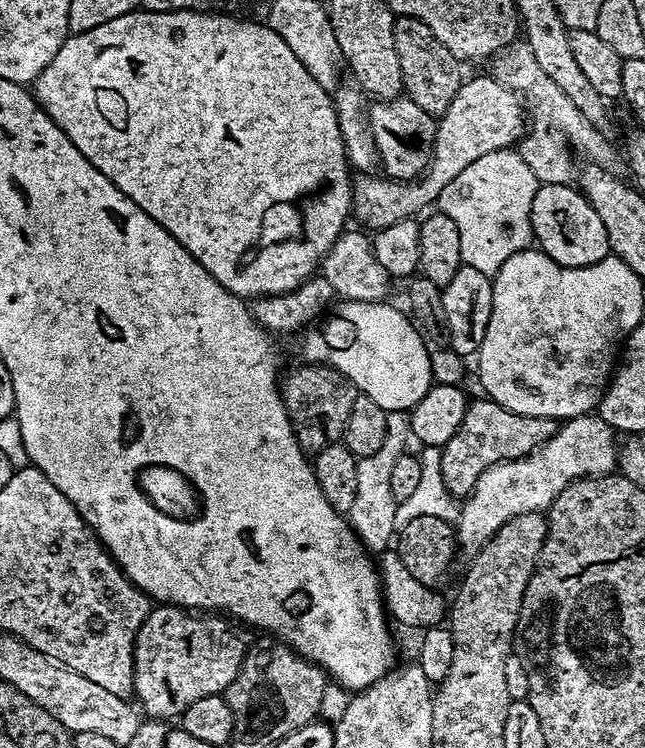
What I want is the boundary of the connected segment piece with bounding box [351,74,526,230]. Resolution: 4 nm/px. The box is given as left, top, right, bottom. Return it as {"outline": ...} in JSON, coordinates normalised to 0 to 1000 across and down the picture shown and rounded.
{"outline":[[[757,99],[721,106],[698,142],[679,156],[670,210],[657,234],[643,241],[609,241],[589,233],[553,234],[546,247],[544,287],[555,298],[566,299],[558,302],[575,307],[650,290],[664,281],[656,278],[668,273],[671,277],[681,269],[685,254],[691,254],[729,217],[741,217],[747,206],[792,199],[814,175],[816,156],[802,124]]]}

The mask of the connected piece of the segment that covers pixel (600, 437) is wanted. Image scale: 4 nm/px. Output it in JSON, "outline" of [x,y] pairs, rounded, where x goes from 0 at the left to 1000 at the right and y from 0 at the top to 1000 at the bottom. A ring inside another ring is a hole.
{"outline":[[[913,553],[891,556],[888,561],[876,561],[862,574],[862,579],[839,596],[825,603],[811,615],[783,615],[780,620],[760,623],[744,635],[736,652],[718,670],[704,701],[710,733],[721,745],[730,746],[744,737],[747,729],[764,717],[791,693],[803,693],[803,687],[817,684],[842,686],[893,642],[905,642],[910,636],[940,636],[953,632],[958,626],[958,583],[940,563],[929,555]]]}

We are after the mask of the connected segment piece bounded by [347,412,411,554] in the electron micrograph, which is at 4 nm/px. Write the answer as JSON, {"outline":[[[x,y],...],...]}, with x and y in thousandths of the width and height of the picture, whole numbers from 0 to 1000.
{"outline":[[[603,551],[600,556],[600,578],[597,590],[584,606],[560,610],[553,614],[553,656],[549,672],[540,683],[540,697],[546,709],[557,718],[566,734],[575,739],[589,741],[603,734],[602,725],[609,723],[612,711],[611,694],[617,672],[606,659],[606,626],[612,614],[628,606],[629,594],[636,591],[637,572],[633,568],[633,556],[625,551]]]}

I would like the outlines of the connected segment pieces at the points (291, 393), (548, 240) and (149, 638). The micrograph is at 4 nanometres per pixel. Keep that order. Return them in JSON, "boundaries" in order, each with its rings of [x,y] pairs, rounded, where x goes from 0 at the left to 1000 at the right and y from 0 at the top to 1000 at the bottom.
{"boundaries":[[[[476,484],[467,485],[467,492],[459,492],[447,504],[439,504],[434,513],[434,529],[440,533],[440,545],[447,549],[447,557],[453,566],[453,579],[459,582],[459,588],[465,594],[465,598],[471,600],[473,606],[488,607],[501,602],[509,594],[519,594],[532,584],[533,571],[536,570],[536,559],[543,559],[543,543],[549,543],[549,532],[555,528],[550,516],[530,501],[522,492],[505,492],[501,487],[479,487]]],[[[839,246],[828,259],[825,314],[839,337],[873,358],[901,358],[944,341],[940,306],[915,270],[891,250]]],[[[265,807],[237,811],[214,842],[205,870],[205,922],[225,959],[265,964],[265,957],[278,960],[295,939],[340,930],[353,921],[388,865],[360,838],[361,830],[341,821],[305,821]]]]}

